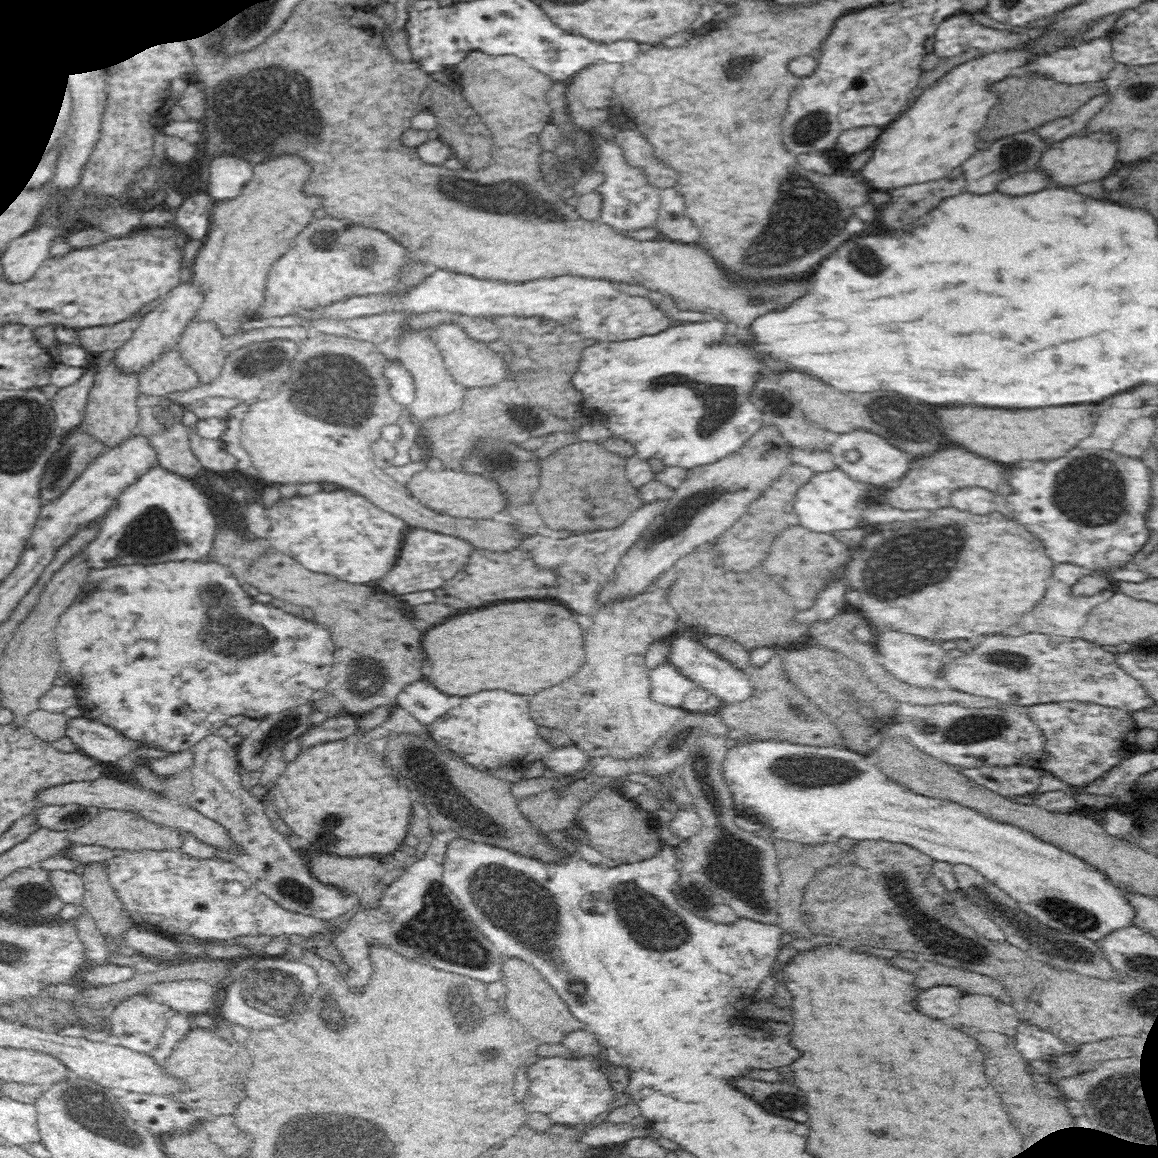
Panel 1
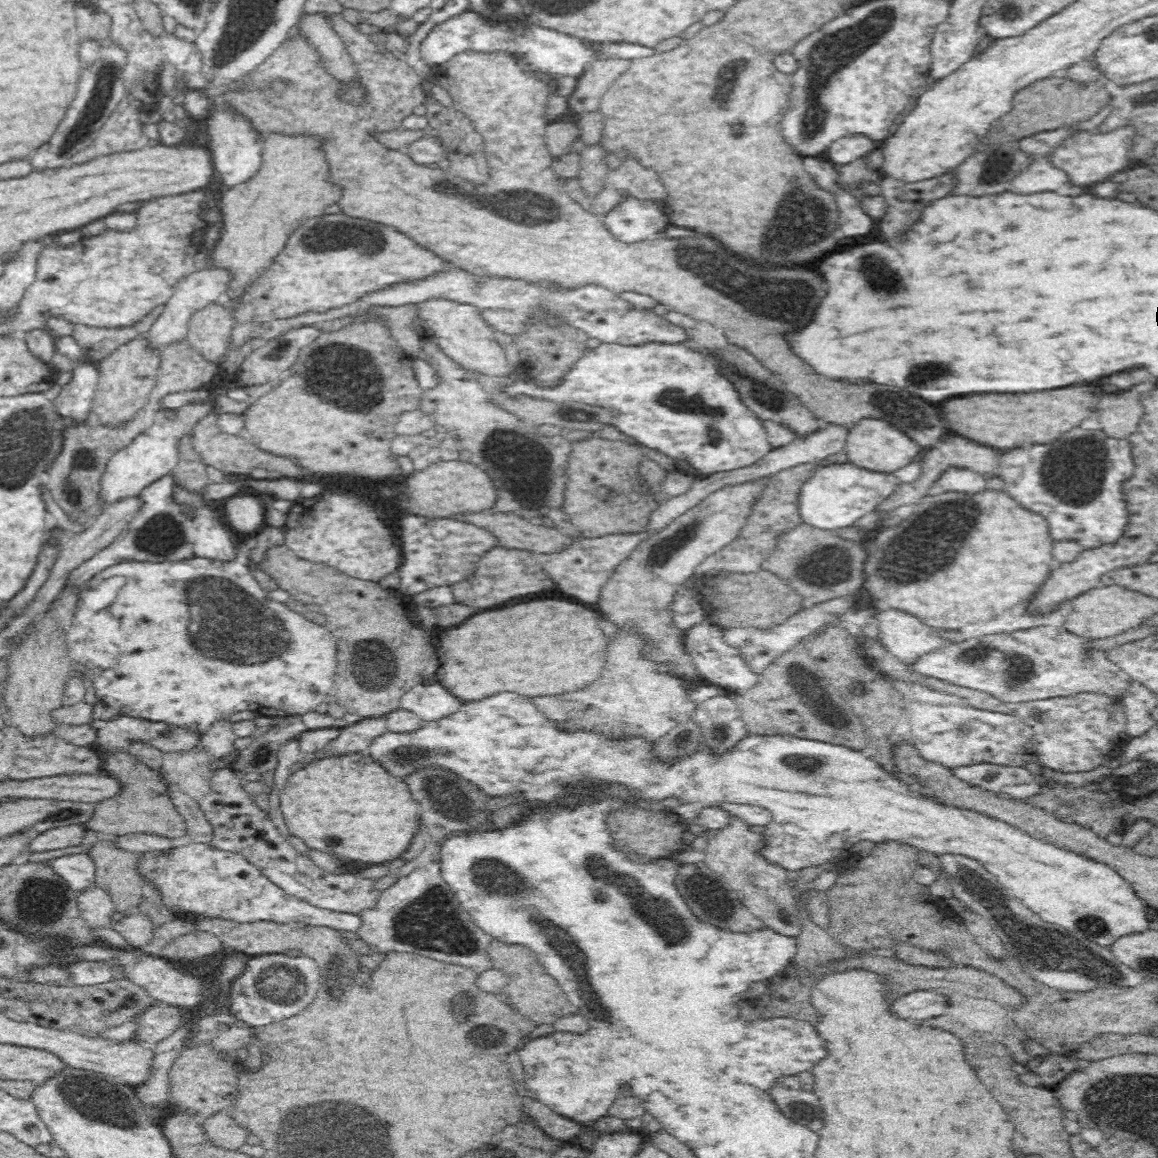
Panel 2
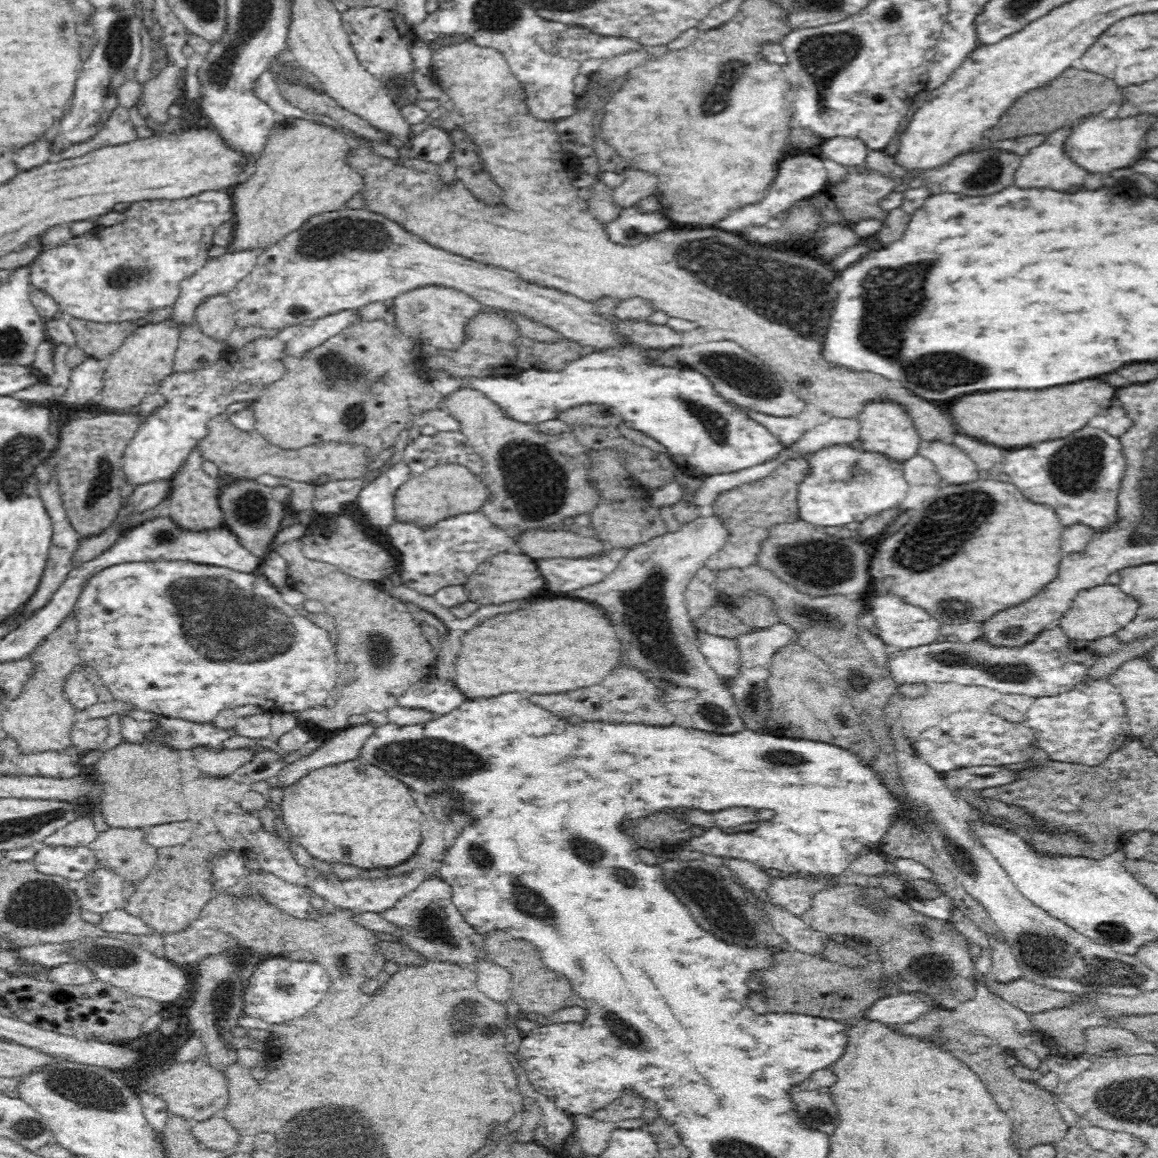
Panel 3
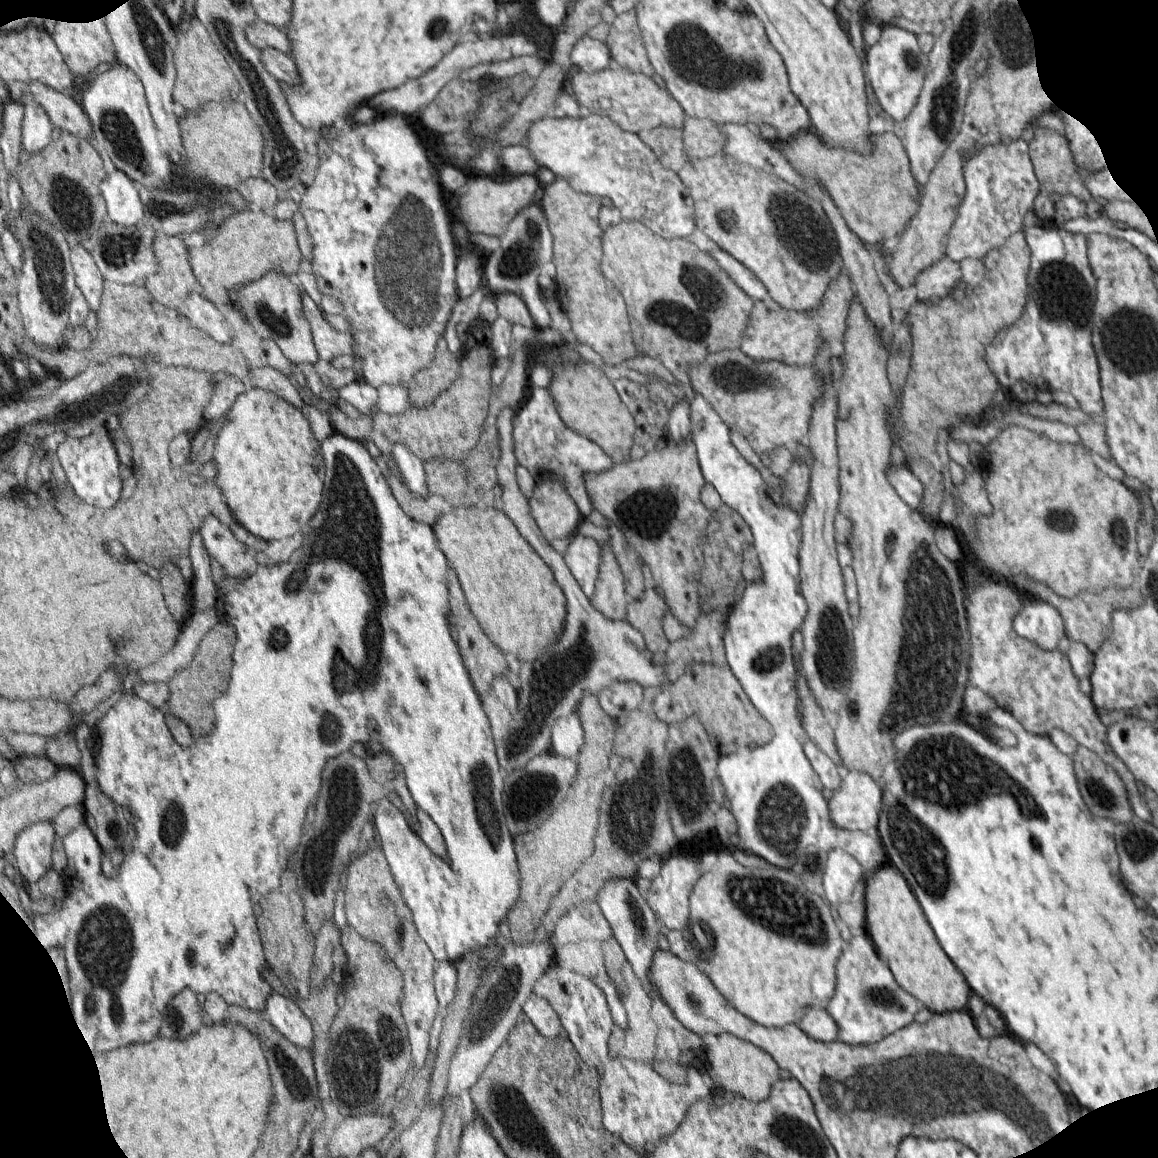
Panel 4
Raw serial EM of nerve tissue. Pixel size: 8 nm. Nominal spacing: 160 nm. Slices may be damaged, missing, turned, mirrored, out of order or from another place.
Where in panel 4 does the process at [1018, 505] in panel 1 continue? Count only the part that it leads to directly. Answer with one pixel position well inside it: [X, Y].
[868, 1005]

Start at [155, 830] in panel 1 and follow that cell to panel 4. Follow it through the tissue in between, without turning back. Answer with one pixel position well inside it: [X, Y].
[247, 245]

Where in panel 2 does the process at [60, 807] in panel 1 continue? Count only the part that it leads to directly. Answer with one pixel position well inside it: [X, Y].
[16, 815]

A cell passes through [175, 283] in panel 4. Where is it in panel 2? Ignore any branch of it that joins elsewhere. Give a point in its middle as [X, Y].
[116, 874]

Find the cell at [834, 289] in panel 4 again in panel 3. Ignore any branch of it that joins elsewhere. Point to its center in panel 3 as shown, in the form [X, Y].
[438, 316]

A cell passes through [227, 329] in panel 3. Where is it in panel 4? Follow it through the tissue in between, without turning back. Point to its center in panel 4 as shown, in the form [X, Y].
[701, 139]

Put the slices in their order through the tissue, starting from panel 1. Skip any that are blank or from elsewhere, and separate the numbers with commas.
1, 2, 3, 4

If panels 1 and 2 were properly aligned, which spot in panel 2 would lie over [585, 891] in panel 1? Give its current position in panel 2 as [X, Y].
[590, 888]

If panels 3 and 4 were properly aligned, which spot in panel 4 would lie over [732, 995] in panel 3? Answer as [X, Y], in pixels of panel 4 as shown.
[252, 878]

